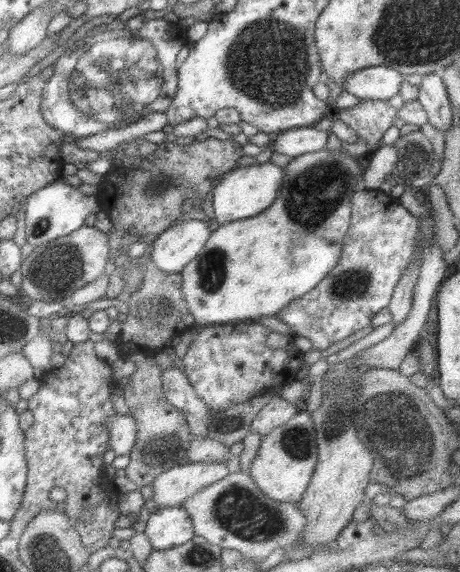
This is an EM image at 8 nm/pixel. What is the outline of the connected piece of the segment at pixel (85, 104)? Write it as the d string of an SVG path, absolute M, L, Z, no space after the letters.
M146 18L143 26L139 30L130 30L129 27L115 28L114 30L107 30L105 32L96 33L89 37L89 39L73 44L64 55L62 55L55 63L56 70L51 77L51 82L47 86L46 98L43 99L43 112L46 115L46 119L50 121L55 128L66 134L76 135L77 138L85 138L89 136L95 136L95 134L104 132L105 129L119 129L125 126L129 126L139 120L143 120L147 115L154 112L166 112L171 108L175 100L175 96L179 94L180 86L180 68L177 68L177 62L179 62L179 52L181 48L186 45L190 45L189 34L187 34L188 27L181 21L173 22L165 19L151 19Z

